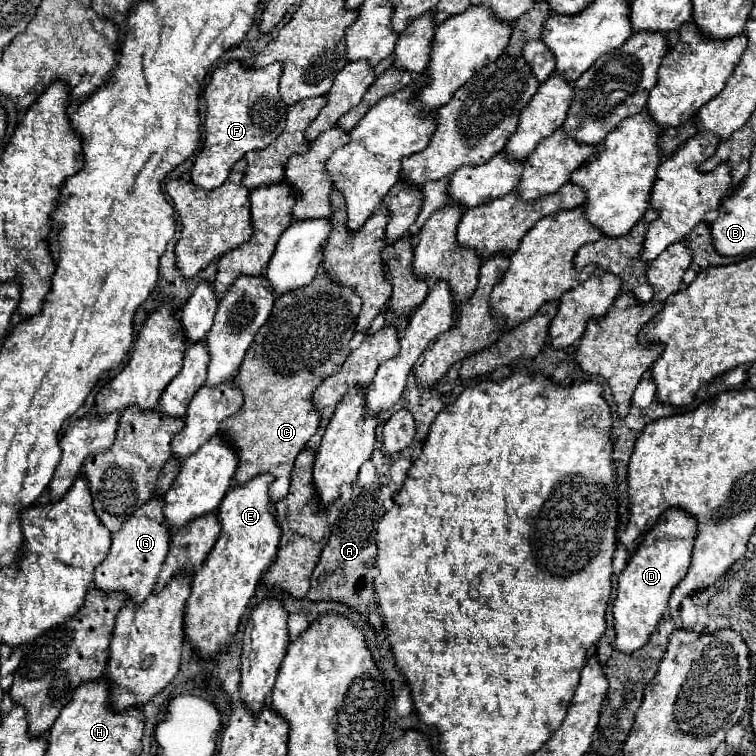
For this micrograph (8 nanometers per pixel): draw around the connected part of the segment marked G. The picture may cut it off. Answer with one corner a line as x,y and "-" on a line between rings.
152,495
142,507
138,507
138,511
134,511
126,525
122,525
122,529
112,535
112,547
108,555
94,571
96,587
104,593
126,591
126,595
136,601
146,599
146,595
152,593
156,585
160,565
168,553
168,543
170,531
164,519
164,497

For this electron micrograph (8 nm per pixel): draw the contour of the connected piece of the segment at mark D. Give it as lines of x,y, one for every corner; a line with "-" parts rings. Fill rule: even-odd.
672,507
664,511
658,523
644,535
628,565
618,577
618,593
614,599
614,627
616,627
616,647
624,653
634,653
638,647
646,645
658,621
668,609
668,599
672,589
688,573
690,555
696,539
698,523
696,517

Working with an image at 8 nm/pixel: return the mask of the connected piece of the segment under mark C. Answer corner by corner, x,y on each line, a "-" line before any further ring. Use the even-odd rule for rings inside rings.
318,273
314,281
298,291
288,291
280,295
274,303
270,319
258,329
254,343
246,351
246,359
238,369
236,383
244,393
242,409
222,421
222,431
226,431
226,439
234,445
240,455
238,471
234,483
244,485
248,479
260,473
274,473
276,481
270,485
272,503
284,499
290,489
290,473
296,461
296,455
306,447
308,439
316,433
320,425
320,411
312,401
312,393
326,375
332,375
342,367
346,355
350,353
350,339
356,333
356,317
360,313
362,299
354,291
354,287
346,287
342,283
334,283
326,273

